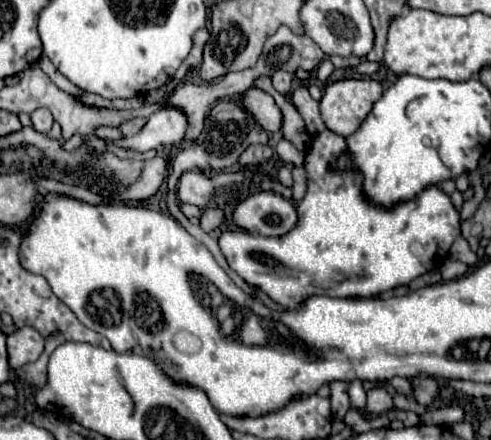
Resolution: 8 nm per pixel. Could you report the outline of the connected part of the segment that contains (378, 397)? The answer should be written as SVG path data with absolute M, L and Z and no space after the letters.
M385 388L367 390L367 406L365 406L367 414L375 416L375 414L383 414L385 410L391 410L391 408L393 408L393 400Z

